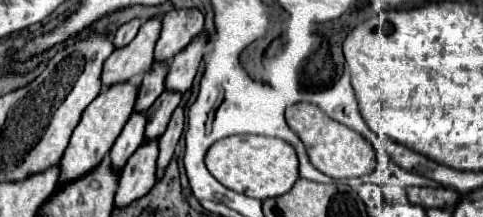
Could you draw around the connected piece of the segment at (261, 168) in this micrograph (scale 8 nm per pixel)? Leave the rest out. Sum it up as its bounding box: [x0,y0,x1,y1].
[206,135,298,199]

